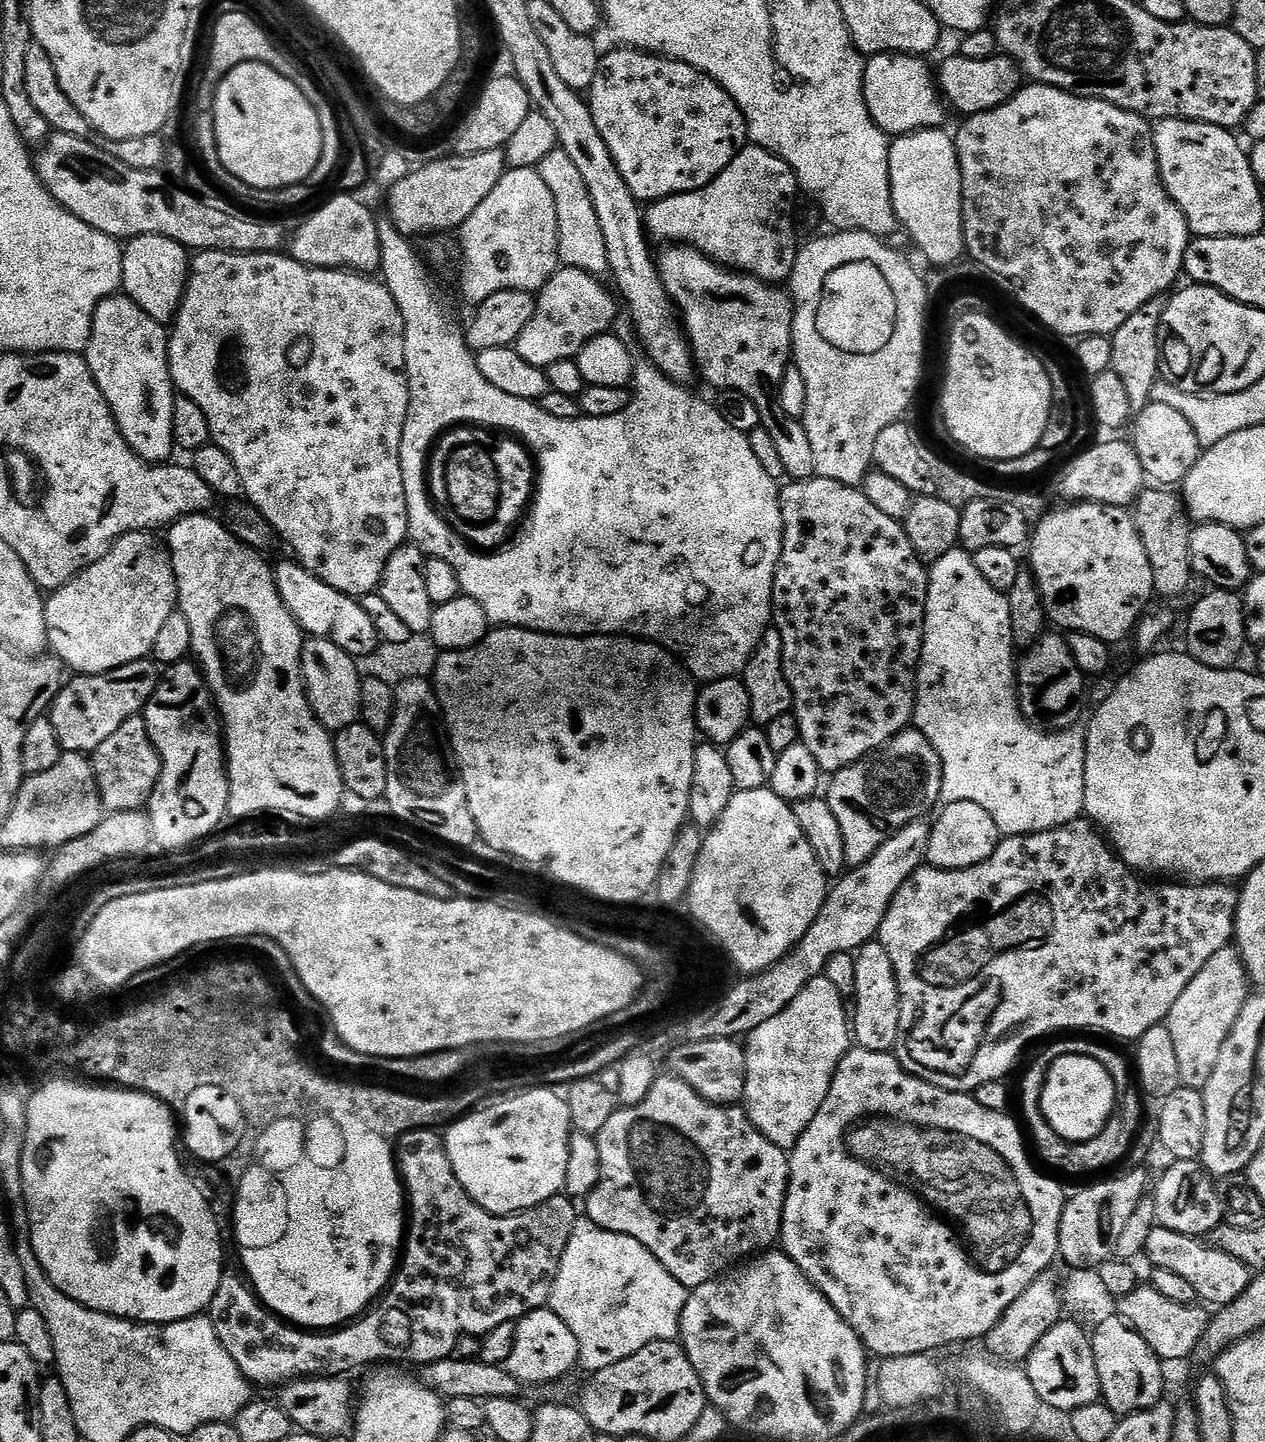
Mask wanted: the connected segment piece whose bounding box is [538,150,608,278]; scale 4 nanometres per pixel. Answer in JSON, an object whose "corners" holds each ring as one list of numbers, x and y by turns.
{"corners":[[559,150,552,152,538,166,542,182,550,186,554,194,554,206,558,214,558,254,560,264,566,268,577,268,582,272,600,278,608,272,606,262,606,242,602,242,602,228,598,226,598,216,590,202,590,196,582,182,582,174,574,167,574,162]]}

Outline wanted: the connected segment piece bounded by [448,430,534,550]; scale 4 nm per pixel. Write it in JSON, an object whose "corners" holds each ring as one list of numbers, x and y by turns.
{"corners":[[482,430,482,454,484,450,486,450,486,460,488,460,488,476,492,476,494,472,494,484,496,484,494,504,490,512,484,512,484,516,478,516,478,518,462,516,462,522,448,522,448,525,460,533,473,549,496,550,505,543,503,540,507,538,508,531,519,522,523,512,525,515,533,499,534,460,529,449,519,439,501,438,488,430]]}

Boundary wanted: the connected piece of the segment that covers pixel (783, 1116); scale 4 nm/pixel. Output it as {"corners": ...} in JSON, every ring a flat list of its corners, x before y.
{"corners":[[823,974,818,975,803,988,798,994,798,998,794,998,794,1002,790,1002,790,1006,786,1006,786,1010,782,1010,780,1014,774,1014,774,1018,770,1018,768,1022,762,1022,762,1026,758,1026,753,1032,748,1033,746,1037,746,1047,744,1048,746,1086,744,1087,742,1107,748,1113,753,1126,767,1140,771,1141,772,1144,776,1144,779,1148,785,1150,793,1148,798,1142,798,1138,806,1130,806,1126,810,1126,810,1122,814,1122,814,1114,818,1114,822,1102,826,1102,826,1094,830,1090,832,1079,836,1077,836,1068,842,1062,842,1058,848,1053,850,1047,850,1012,847,1007,844,1009,844,1004,846,1004,846,997,835,988,834,982,830,982,828,977]]}

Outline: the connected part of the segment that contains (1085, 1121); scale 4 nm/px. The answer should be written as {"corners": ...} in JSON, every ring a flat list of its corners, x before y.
{"corners":[[1065,1052,1049,1066,1041,1090,1041,1106,1046,1122,1059,1136,1073,1144,1081,1144,1084,1140,1092,1140,1104,1129,1118,1107,1118,1090,1102,1062,1079,1056,1077,1052]]}

